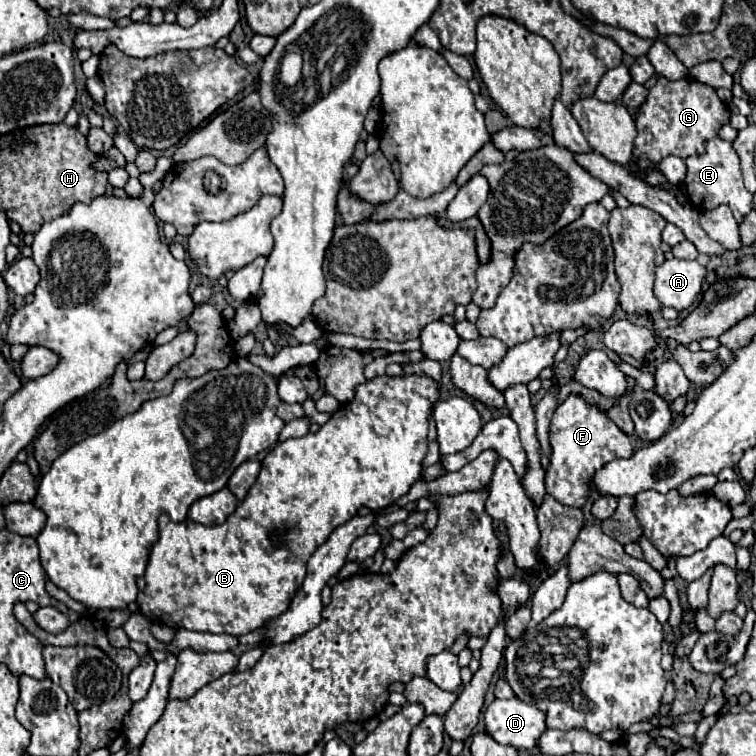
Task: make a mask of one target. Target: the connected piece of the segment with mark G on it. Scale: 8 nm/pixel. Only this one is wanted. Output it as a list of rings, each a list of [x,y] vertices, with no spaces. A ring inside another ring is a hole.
[[[659,77],[657,83],[649,89],[647,101],[639,107],[635,117],[637,137],[633,157],[643,157],[659,163],[667,155],[677,155],[681,159],[687,159],[691,155],[703,155],[705,143],[717,137],[719,127],[725,123],[729,123],[729,109],[717,97],[715,89],[695,79],[669,81],[665,77]]]

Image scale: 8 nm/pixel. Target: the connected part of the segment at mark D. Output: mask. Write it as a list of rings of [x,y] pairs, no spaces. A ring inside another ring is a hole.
[[[495,699],[485,711],[485,725],[487,733],[501,745],[513,745],[517,749],[535,749],[539,737],[547,731],[547,713],[535,709],[535,705],[527,705],[525,701],[513,699]]]

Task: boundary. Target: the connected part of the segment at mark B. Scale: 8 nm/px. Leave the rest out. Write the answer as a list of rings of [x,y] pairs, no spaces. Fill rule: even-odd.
[[[381,375],[375,379],[369,379],[361,385],[357,385],[355,389],[355,399],[351,403],[341,405],[331,419],[321,425],[321,429],[317,433],[307,433],[305,437],[299,439],[287,439],[283,443],[277,443],[267,457],[263,459],[261,465],[261,473],[257,477],[257,483],[251,487],[249,495],[239,503],[239,507],[235,509],[235,513],[223,523],[223,525],[215,525],[215,527],[205,527],[201,523],[195,521],[183,521],[183,523],[173,523],[169,519],[169,515],[161,515],[159,517],[159,541],[153,545],[151,549],[151,557],[145,569],[145,587],[143,591],[137,595],[137,605],[139,611],[151,621],[151,623],[159,623],[159,625],[167,625],[173,629],[191,629],[191,631],[209,631],[209,633],[229,633],[229,635],[245,635],[249,631],[255,631],[263,625],[265,619],[271,617],[279,617],[281,613],[285,613],[289,609],[291,597],[295,595],[295,591],[301,587],[303,579],[305,579],[305,565],[309,561],[309,557],[313,555],[313,551],[317,549],[317,541],[327,541],[327,537],[333,533],[333,529],[337,529],[339,525],[347,523],[351,517],[357,515],[357,511],[361,507],[367,507],[371,511],[379,511],[385,509],[387,505],[391,505],[393,501],[397,501],[399,497],[403,497],[405,493],[409,493],[409,489],[413,487],[415,481],[421,479],[421,471],[423,471],[423,459],[427,455],[427,431],[429,431],[429,417],[433,413],[433,405],[439,401],[439,383],[431,377],[423,377],[423,375],[399,375],[399,377],[391,377],[391,375]]]

